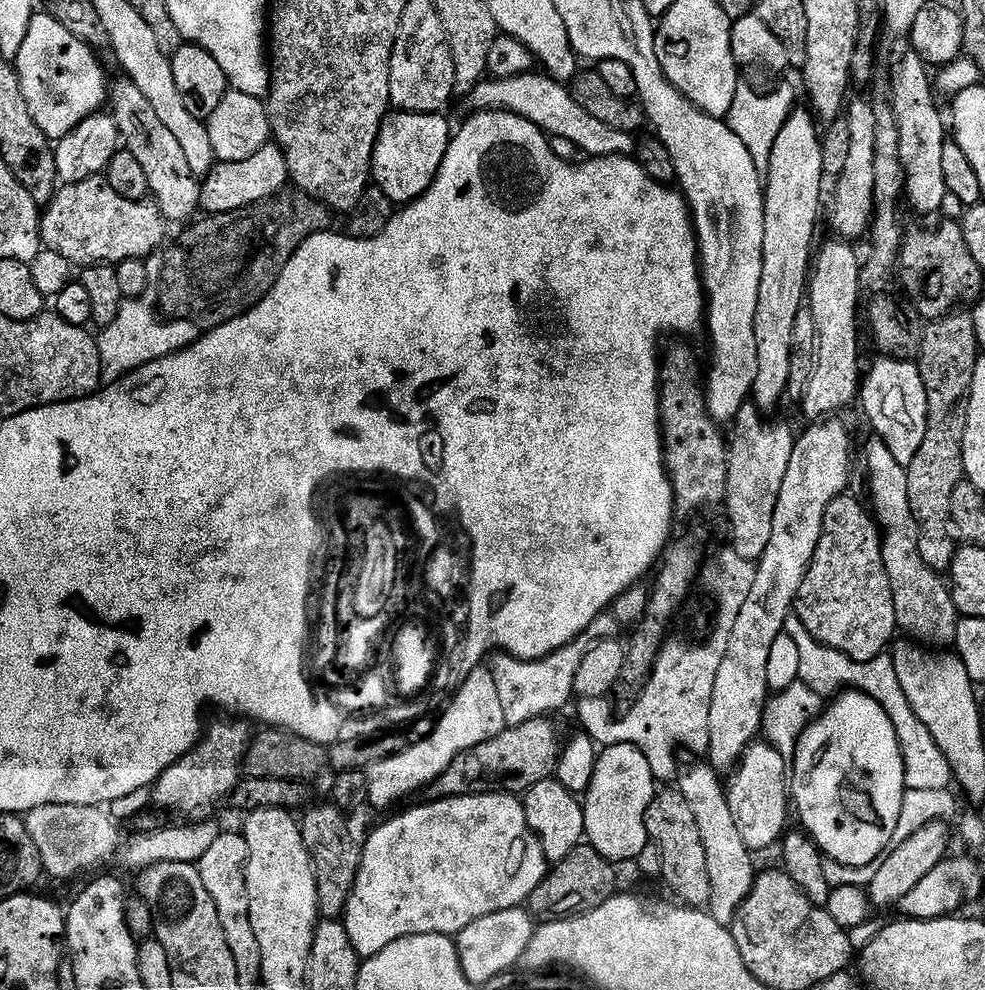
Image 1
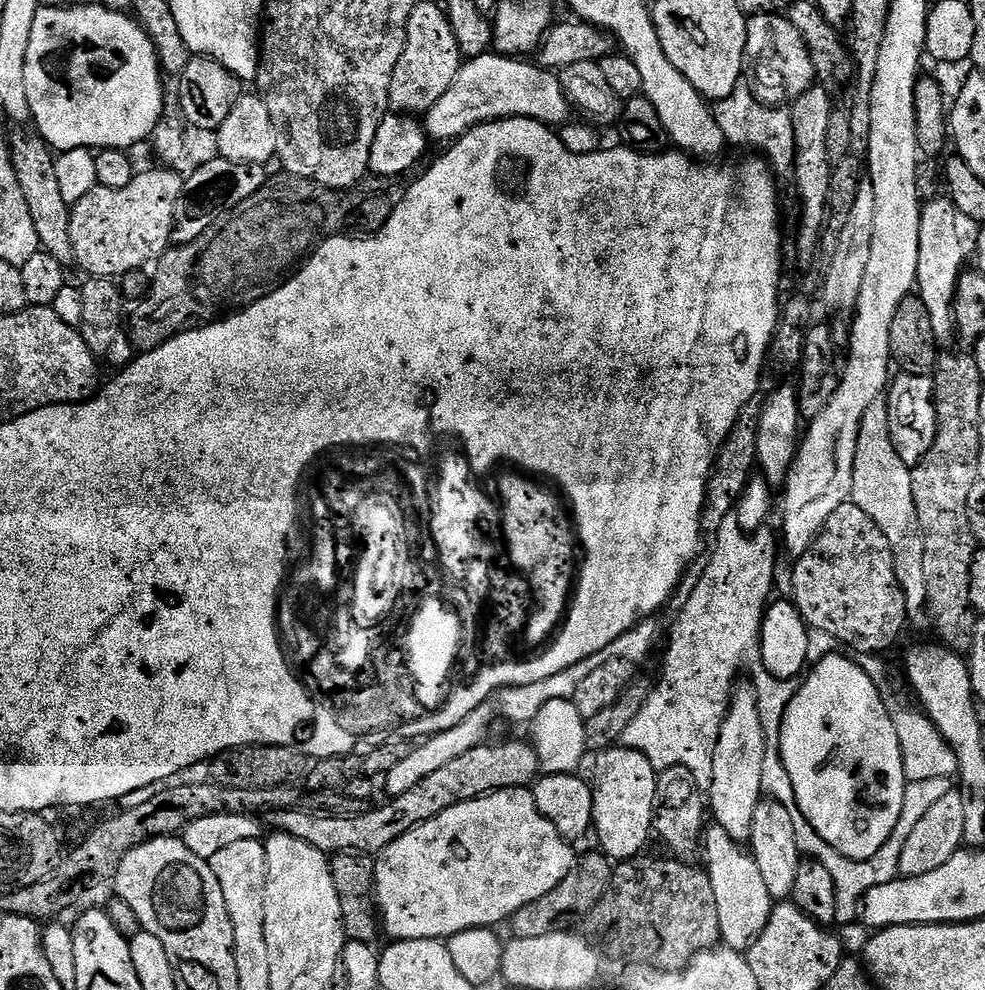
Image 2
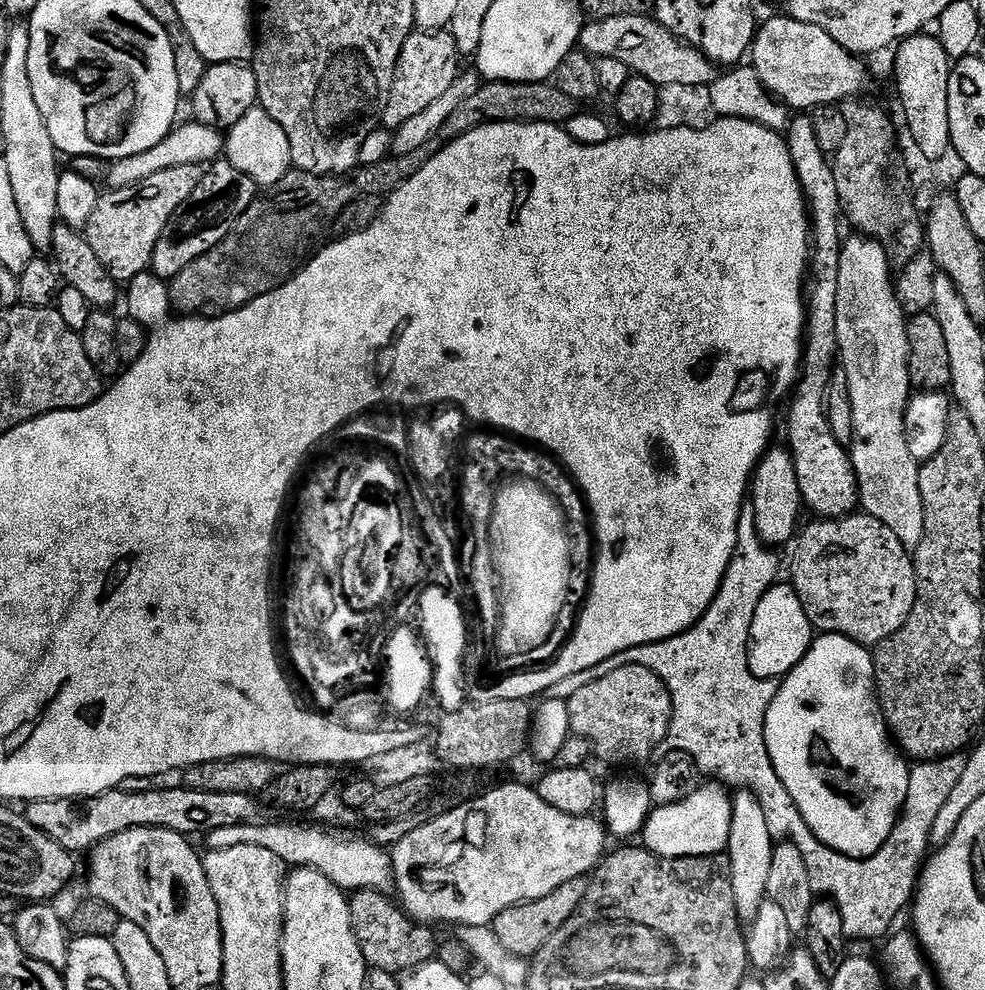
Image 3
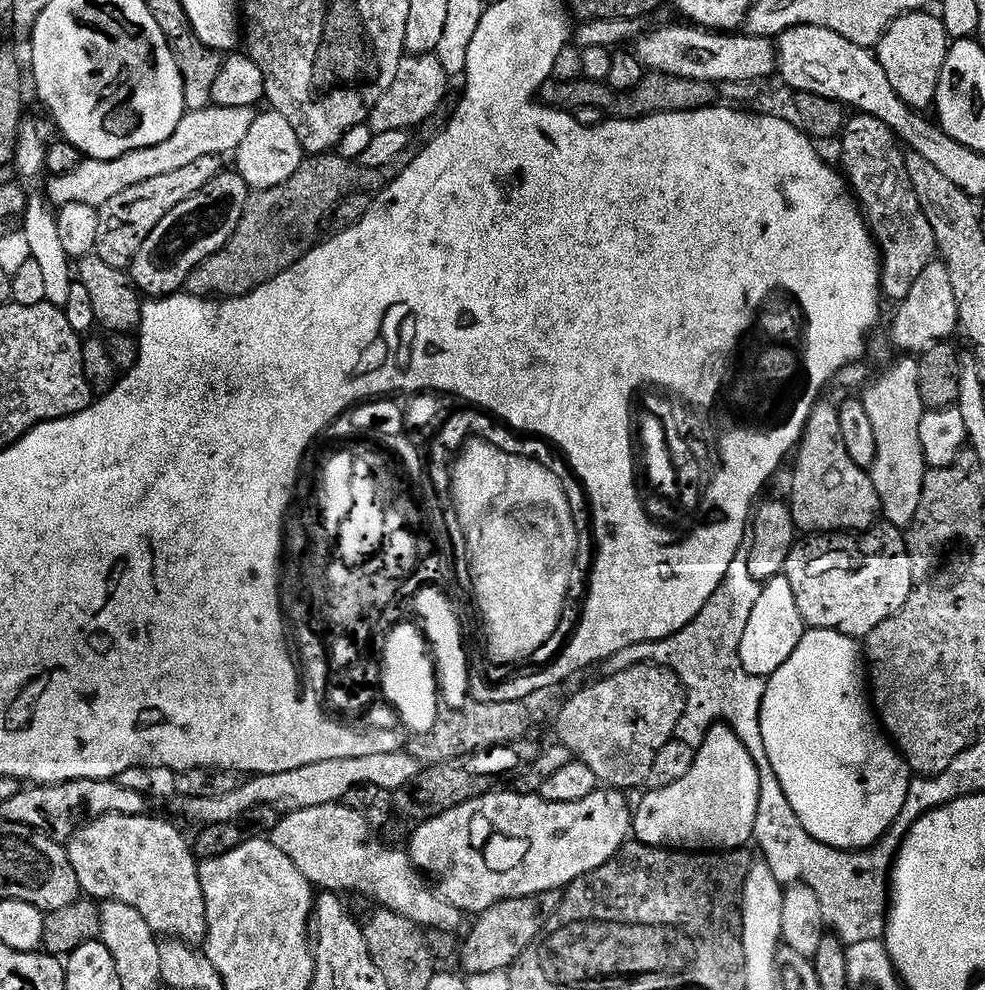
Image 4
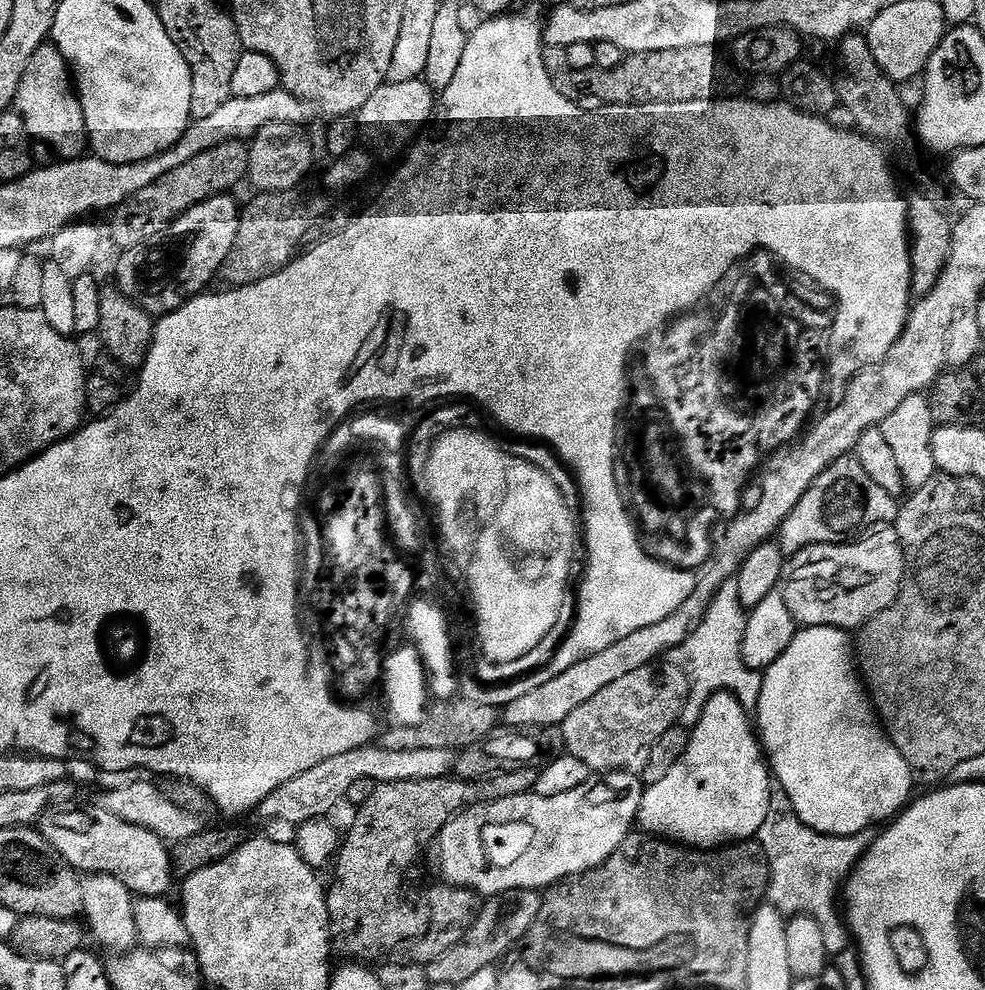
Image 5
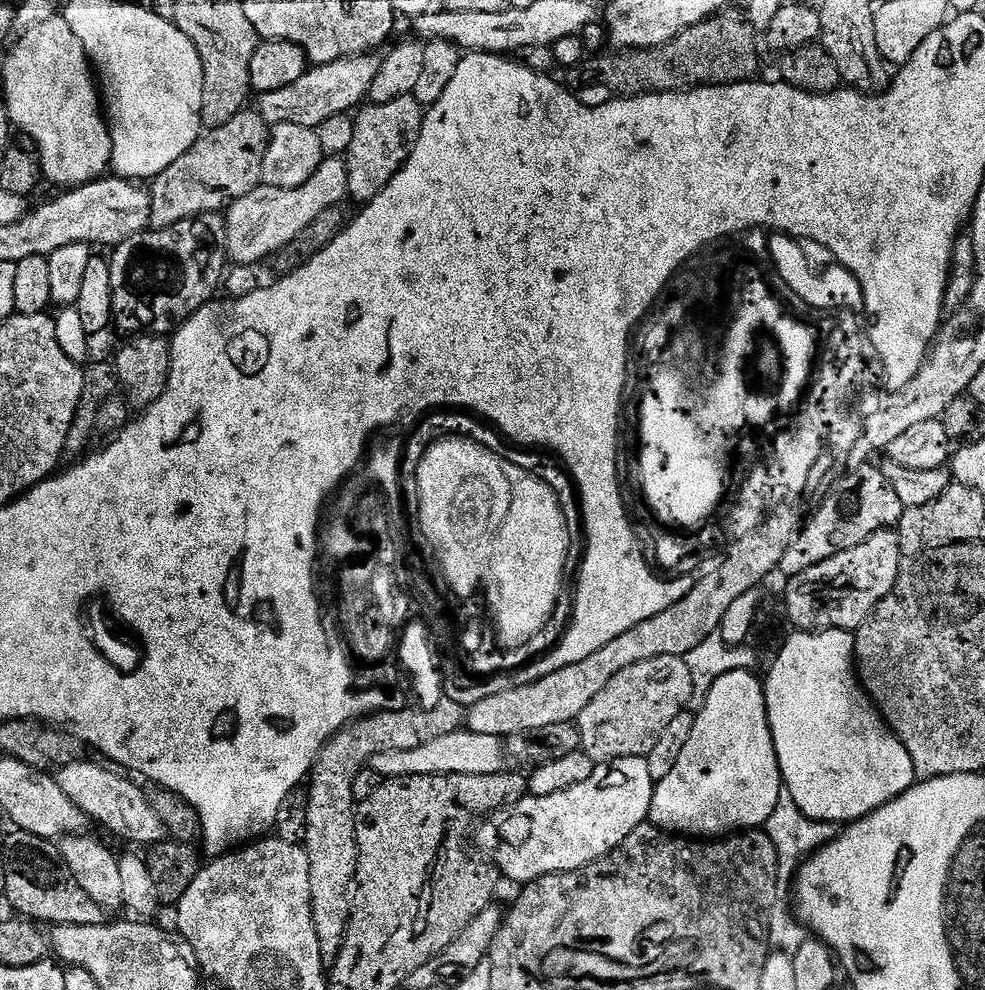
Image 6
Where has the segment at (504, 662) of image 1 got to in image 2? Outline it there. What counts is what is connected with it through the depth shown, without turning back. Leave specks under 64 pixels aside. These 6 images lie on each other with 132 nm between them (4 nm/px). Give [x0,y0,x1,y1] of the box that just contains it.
[496,621,654,724]

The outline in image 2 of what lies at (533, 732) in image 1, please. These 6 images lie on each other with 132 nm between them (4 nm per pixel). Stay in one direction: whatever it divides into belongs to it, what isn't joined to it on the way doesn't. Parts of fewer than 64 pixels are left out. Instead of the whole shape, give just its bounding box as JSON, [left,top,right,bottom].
[266,739,540,854]

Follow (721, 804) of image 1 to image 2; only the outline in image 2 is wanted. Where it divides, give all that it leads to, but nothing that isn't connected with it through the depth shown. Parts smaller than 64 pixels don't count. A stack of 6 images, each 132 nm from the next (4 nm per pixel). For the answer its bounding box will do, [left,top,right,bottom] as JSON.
[702,822,774,954]

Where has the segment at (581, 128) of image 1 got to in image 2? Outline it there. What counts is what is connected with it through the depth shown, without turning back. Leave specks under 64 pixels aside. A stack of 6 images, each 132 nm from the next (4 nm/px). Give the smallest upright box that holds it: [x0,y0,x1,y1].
[422,50,570,142]

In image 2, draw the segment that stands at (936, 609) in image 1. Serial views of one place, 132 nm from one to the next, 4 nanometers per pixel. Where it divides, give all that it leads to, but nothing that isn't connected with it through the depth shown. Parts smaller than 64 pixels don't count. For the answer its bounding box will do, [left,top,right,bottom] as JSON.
[851,403,930,622]

